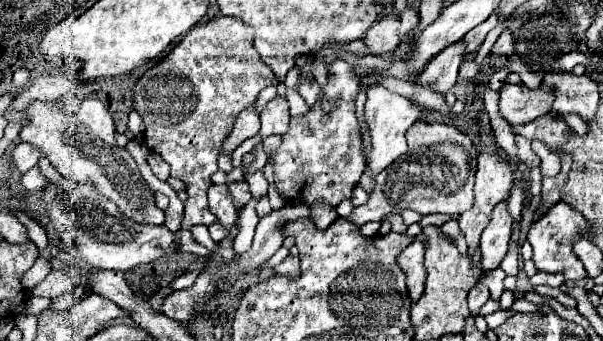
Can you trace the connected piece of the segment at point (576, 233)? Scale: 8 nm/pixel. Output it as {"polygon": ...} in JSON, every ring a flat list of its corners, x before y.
{"polygon":[[557,202,555,206,551,206,549,212,545,212,539,220,531,224,527,234,527,240,533,248,533,262,537,270,547,274,563,274,565,280,573,280,573,282,585,280,587,270,579,260,579,256,573,252,573,244,585,238,585,230,587,230,585,218,581,218,581,214,577,214,577,210,573,210,569,204]]}

